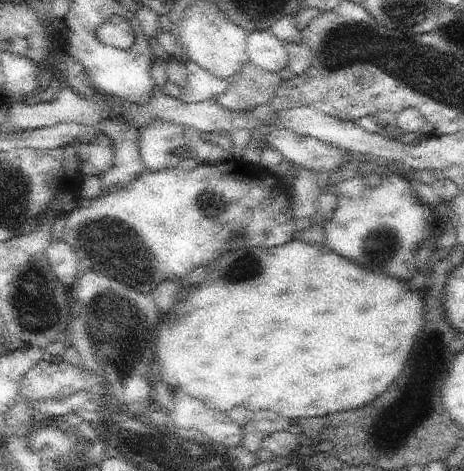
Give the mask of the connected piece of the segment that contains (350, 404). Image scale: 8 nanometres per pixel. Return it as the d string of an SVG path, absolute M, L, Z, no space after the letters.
M294 238L280 247L256 246L256 248L236 249L230 254L224 254L218 262L213 263L208 269L206 278L197 287L187 288L178 303L168 312L166 320L162 322L156 338L156 360L160 364L162 378L172 390L182 390L188 396L202 400L206 406L223 412L227 412L234 406L244 406L255 414L258 410L277 413L296 422L302 417L324 417L354 410L378 398L378 394L382 394L402 374L410 358L410 348L414 346L422 326L426 324L426 304L424 298L420 296L424 292L412 291L408 283L400 278L386 276L382 272L368 272L356 266L350 258L336 254L327 245L308 244L301 238Z

